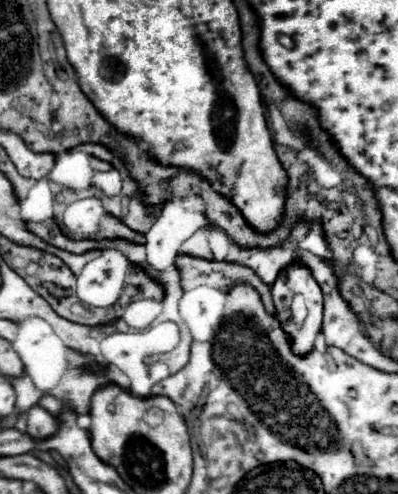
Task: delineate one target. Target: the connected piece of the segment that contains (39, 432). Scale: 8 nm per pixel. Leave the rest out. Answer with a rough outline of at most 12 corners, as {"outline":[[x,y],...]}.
{"outline":[[40,406],[28,410],[28,434],[40,442],[54,436],[56,420]]}

